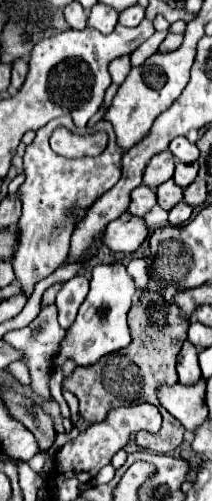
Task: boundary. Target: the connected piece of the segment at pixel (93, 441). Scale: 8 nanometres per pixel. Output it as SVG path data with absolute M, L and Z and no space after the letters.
M139 402L139 404L131 404L127 408L117 408L115 412L109 414L107 420L103 420L101 424L93 424L91 428L79 432L79 436L71 442L67 442L59 452L57 452L57 464L55 466L63 466L61 470L67 470L69 474L73 474L79 482L91 482L91 478L95 478L95 474L111 462L113 454L117 450L121 450L127 442L129 442L129 434L139 432L139 430L147 430L151 434L159 432L161 428L161 414L153 404L147 402Z

